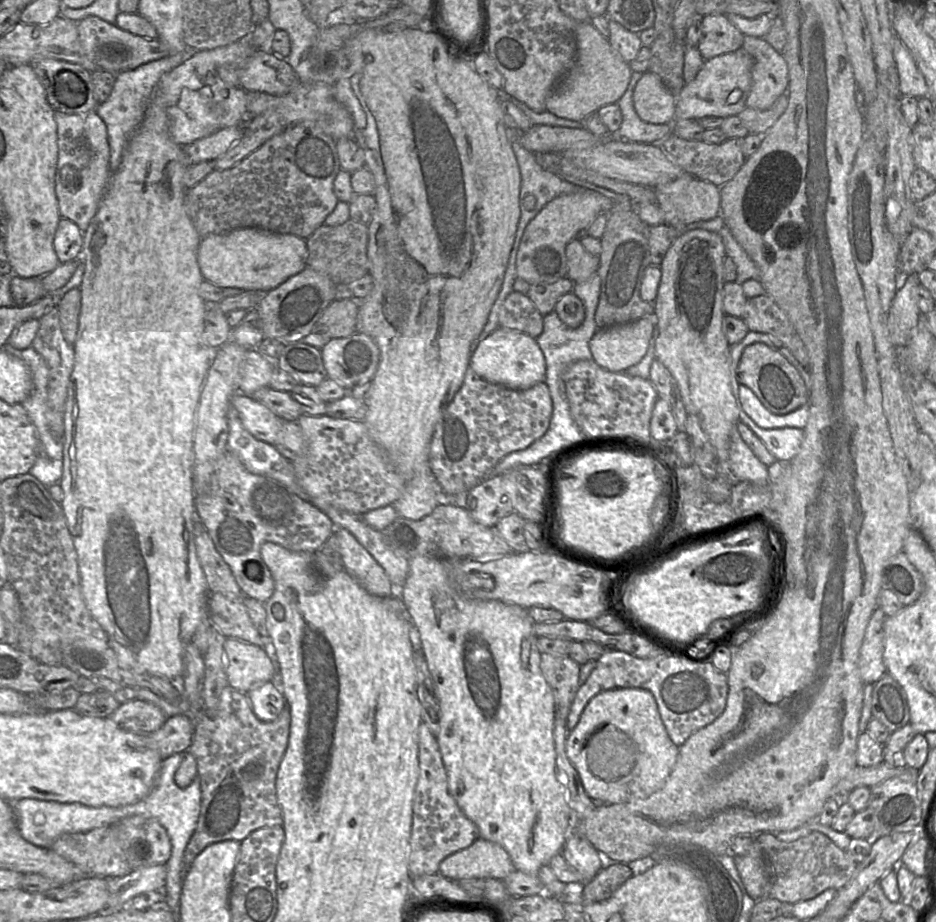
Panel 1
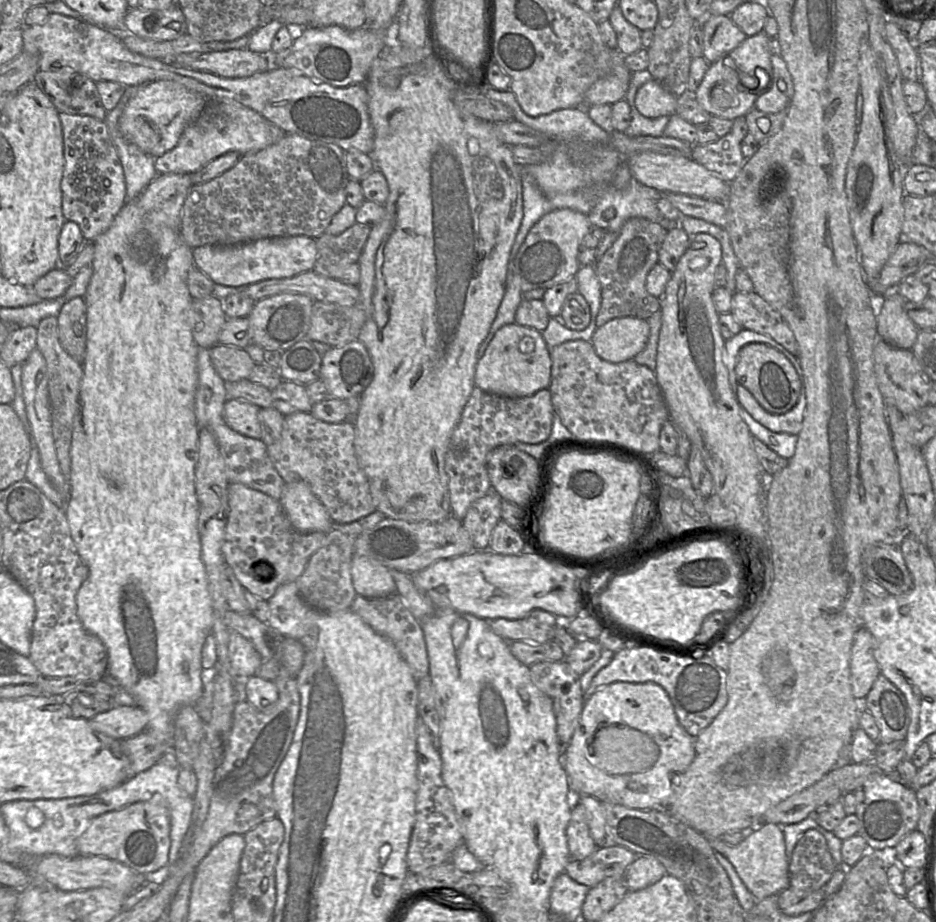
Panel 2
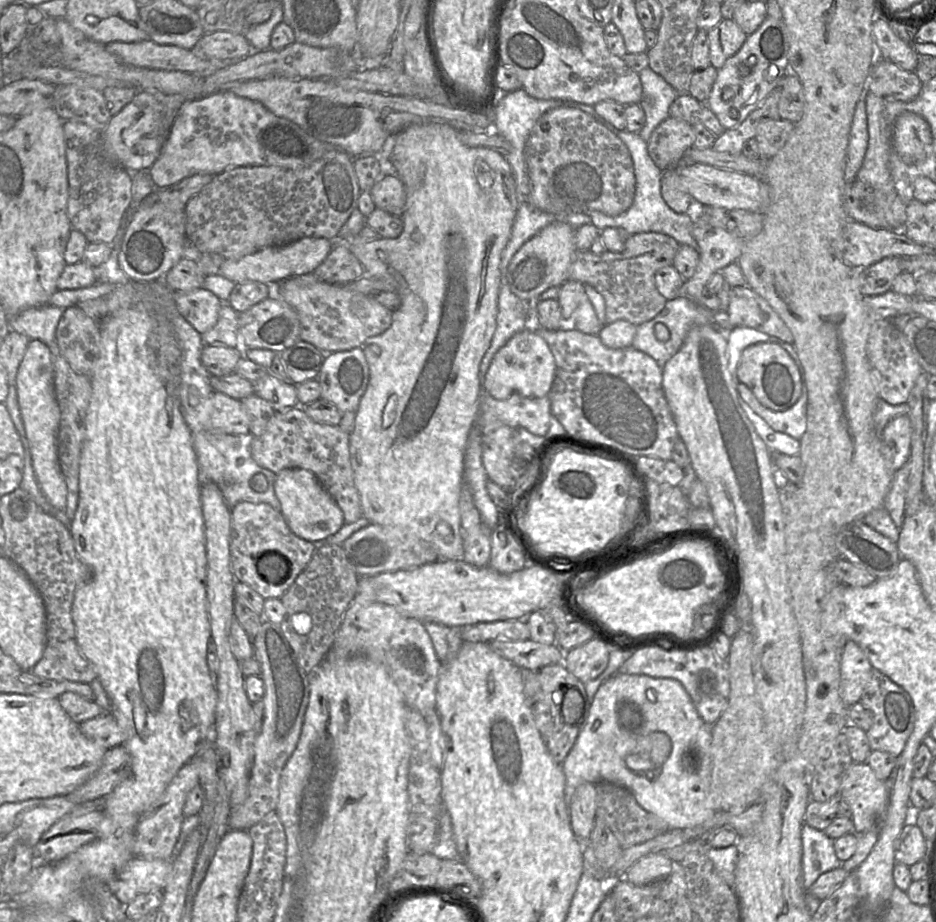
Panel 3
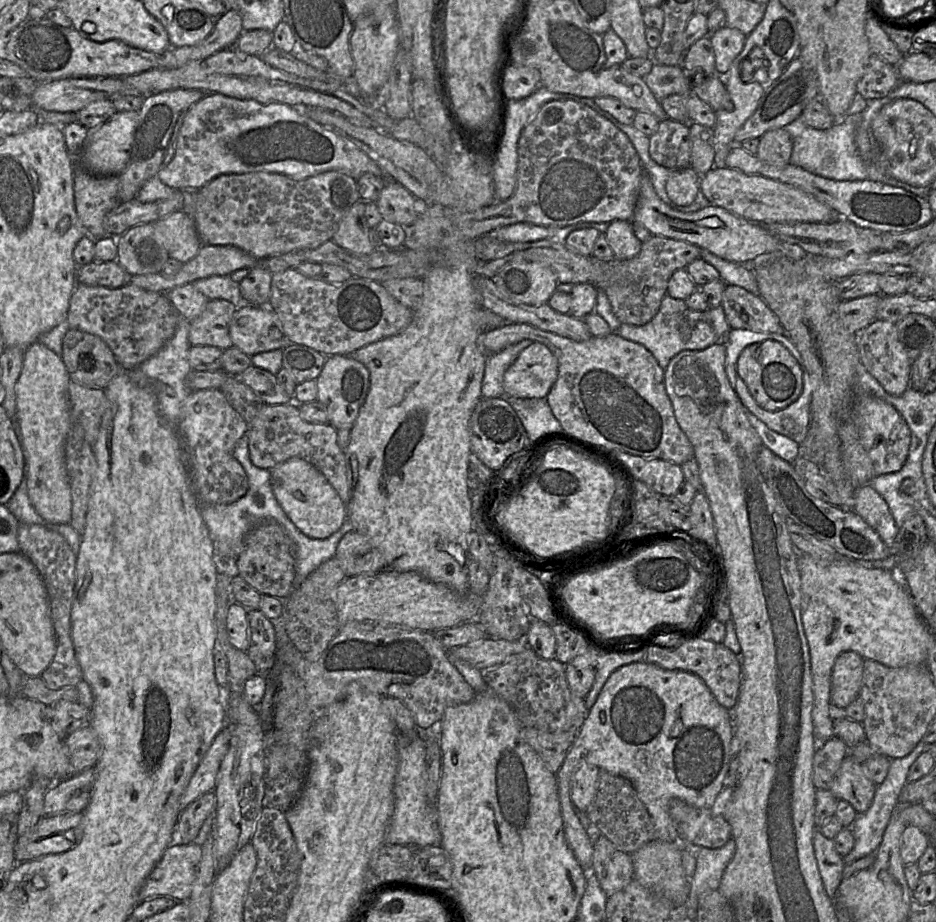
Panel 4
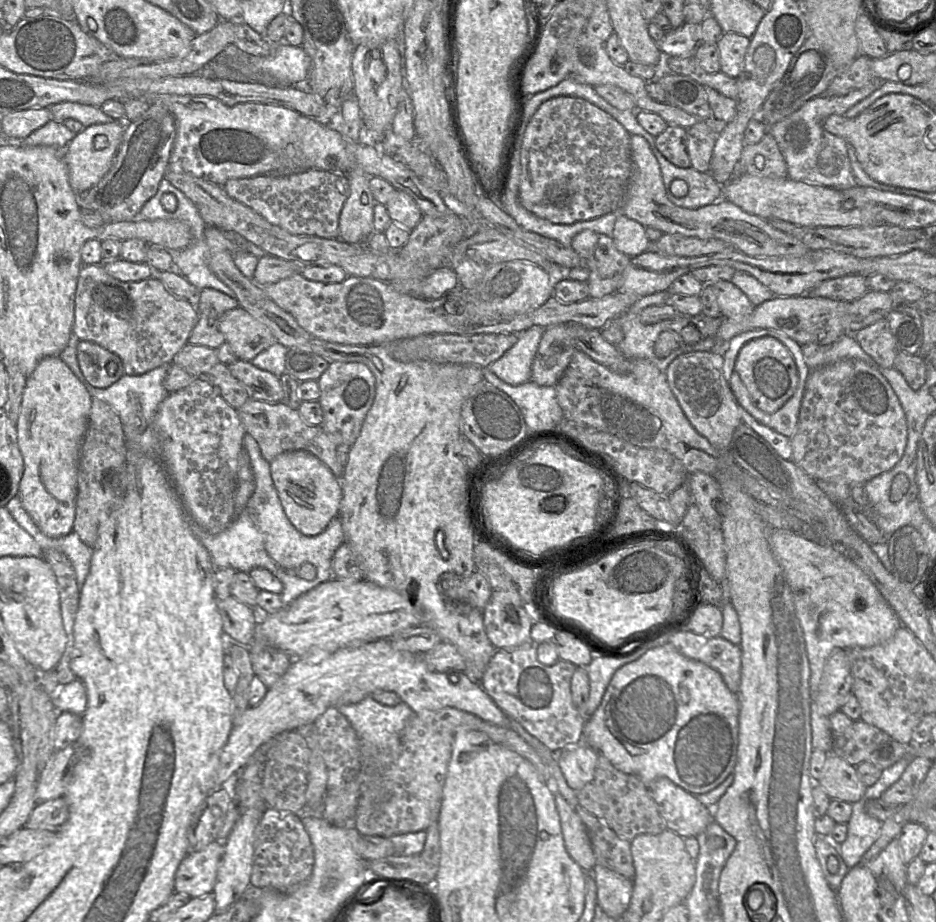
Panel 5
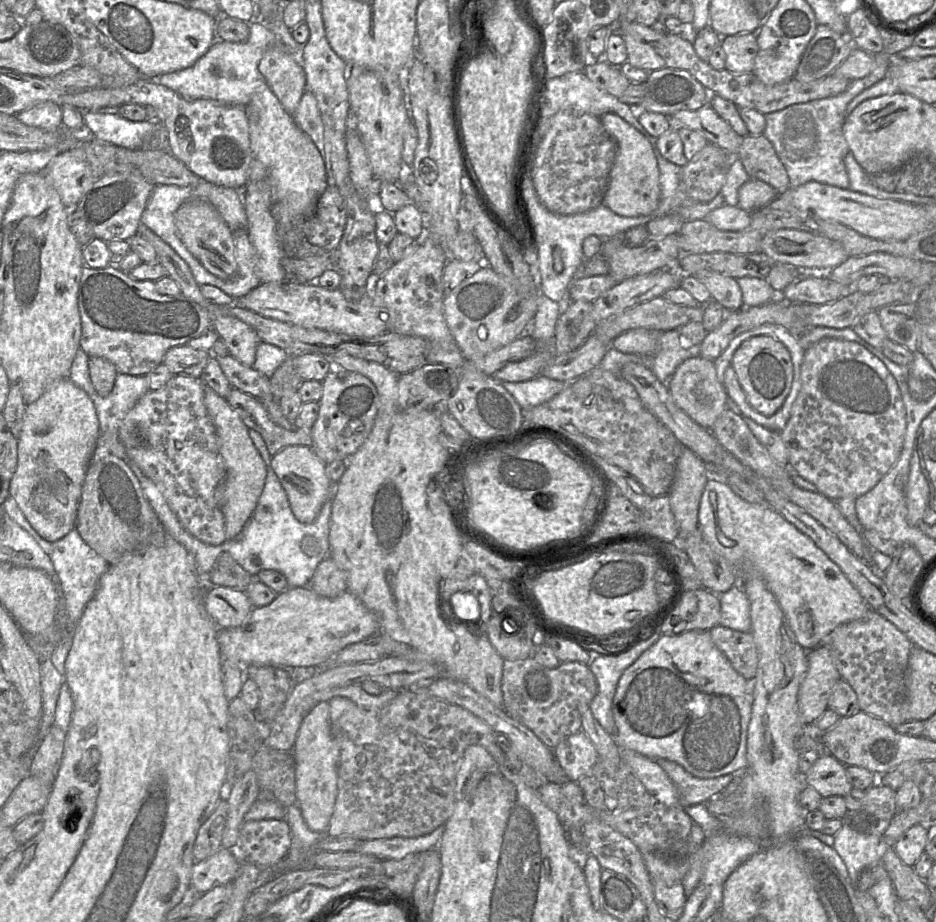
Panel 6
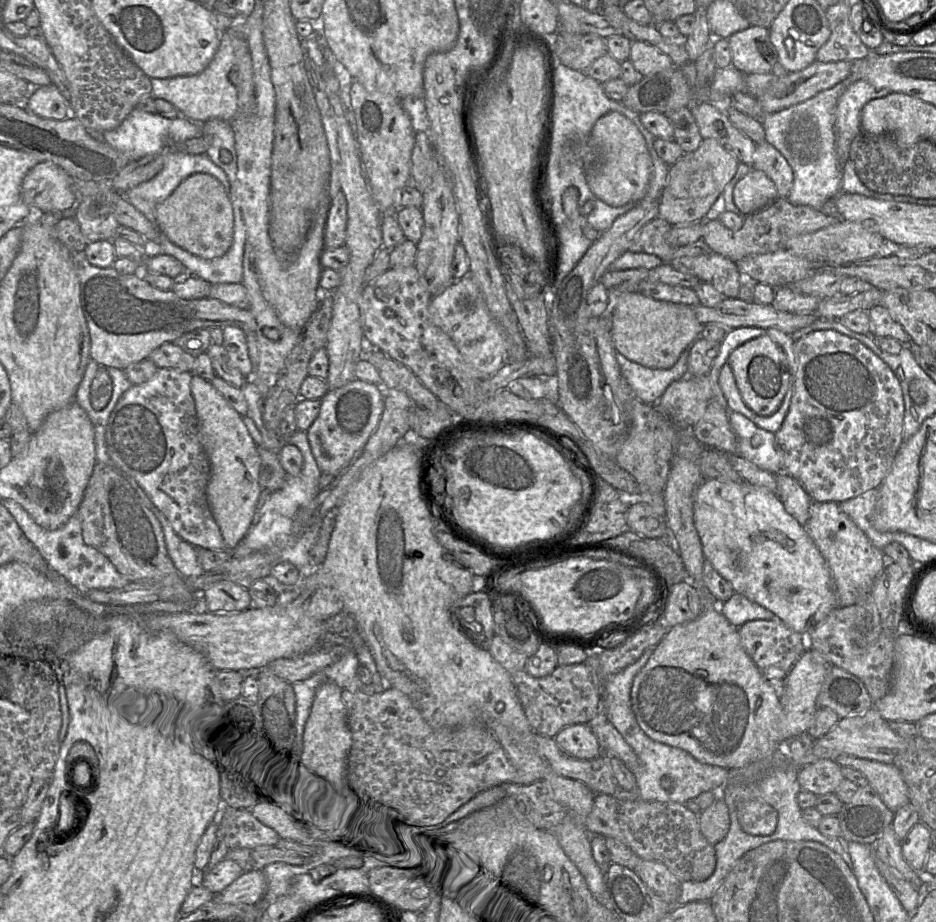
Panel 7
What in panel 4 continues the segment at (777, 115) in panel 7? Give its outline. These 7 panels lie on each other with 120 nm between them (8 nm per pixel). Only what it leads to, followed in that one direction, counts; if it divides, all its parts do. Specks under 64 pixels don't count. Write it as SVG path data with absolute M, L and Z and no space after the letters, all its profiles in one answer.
M856 94L847 114L837 120L830 128L818 130L807 126L801 118L786 125L784 129L792 139L792 154L790 163L805 171L835 181L863 181L868 180L867 168L860 157L855 134L861 121L861 113L866 109L869 101Z

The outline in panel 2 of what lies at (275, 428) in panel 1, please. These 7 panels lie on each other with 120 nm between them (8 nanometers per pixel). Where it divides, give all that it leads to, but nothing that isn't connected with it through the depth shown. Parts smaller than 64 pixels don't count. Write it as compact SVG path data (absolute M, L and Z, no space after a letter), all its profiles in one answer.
M235 398L224 404L223 416L226 424L234 431L254 439L261 439L262 431L258 419L260 407Z

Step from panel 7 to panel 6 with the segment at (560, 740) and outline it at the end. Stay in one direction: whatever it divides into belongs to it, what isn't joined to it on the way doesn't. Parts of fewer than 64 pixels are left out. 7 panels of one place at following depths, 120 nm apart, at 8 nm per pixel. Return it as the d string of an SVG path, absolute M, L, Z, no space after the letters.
M583 730L567 736L553 750L568 779L574 782L585 776L598 761L597 750Z

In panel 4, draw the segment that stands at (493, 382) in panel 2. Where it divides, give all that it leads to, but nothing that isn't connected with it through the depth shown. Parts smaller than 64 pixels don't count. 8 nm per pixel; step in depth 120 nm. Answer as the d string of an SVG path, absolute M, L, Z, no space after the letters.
M533 341L506 371L504 394L524 399L546 398L557 377L557 358L544 344Z

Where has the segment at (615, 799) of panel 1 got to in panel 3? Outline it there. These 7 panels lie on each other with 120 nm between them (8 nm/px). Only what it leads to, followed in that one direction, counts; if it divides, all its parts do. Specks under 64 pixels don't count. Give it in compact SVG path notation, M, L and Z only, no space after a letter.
M612 675L597 690L586 723L561 763L567 806L582 783L609 782L628 789L644 810L662 819L669 829L701 825L716 813L710 794L711 730L677 680Z

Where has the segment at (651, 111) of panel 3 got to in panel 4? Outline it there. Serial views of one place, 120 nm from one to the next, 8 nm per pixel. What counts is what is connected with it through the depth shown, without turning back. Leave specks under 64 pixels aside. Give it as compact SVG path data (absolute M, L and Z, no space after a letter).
M654 63L651 71L643 78L660 103L669 95L682 95L690 89L687 72L681 66L668 66Z

